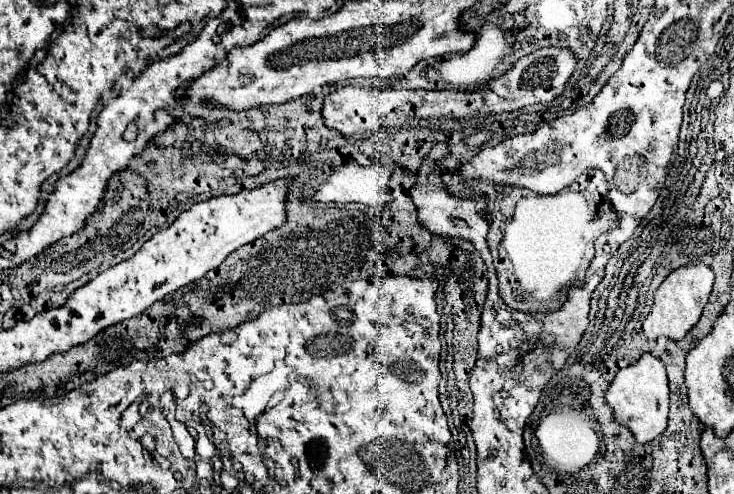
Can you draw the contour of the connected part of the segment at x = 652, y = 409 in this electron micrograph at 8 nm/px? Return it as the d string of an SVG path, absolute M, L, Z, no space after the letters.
M644 353L634 365L618 371L604 397L610 409L614 411L614 419L632 431L638 445L650 443L666 429L668 405L670 405L666 369L664 363L652 357L650 353Z

